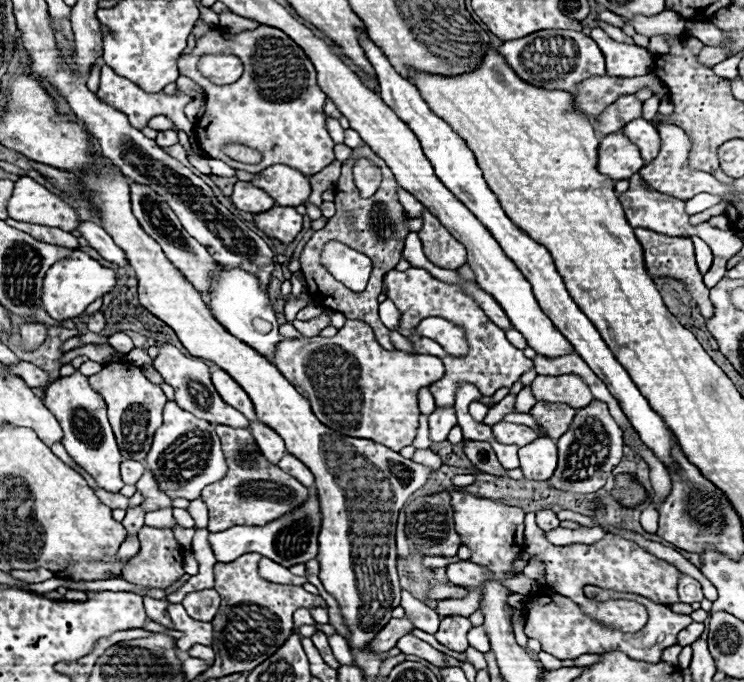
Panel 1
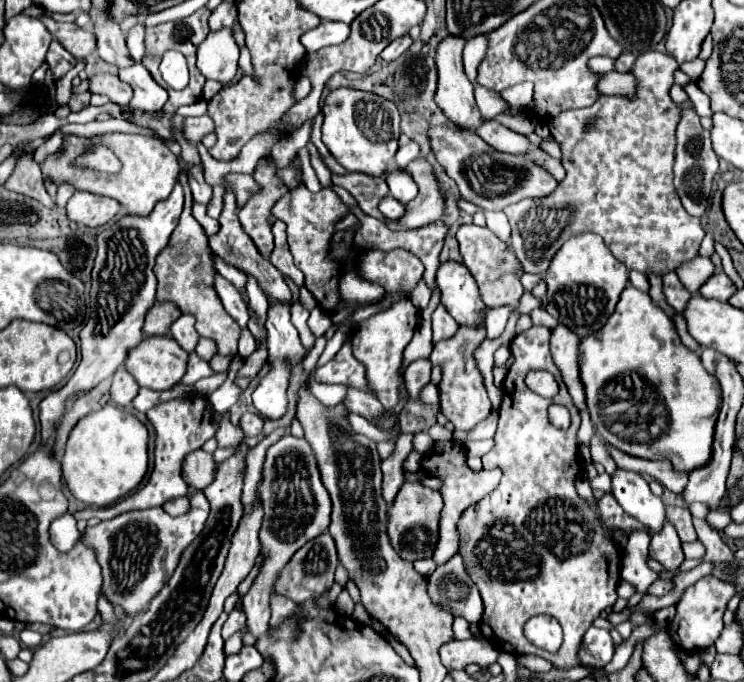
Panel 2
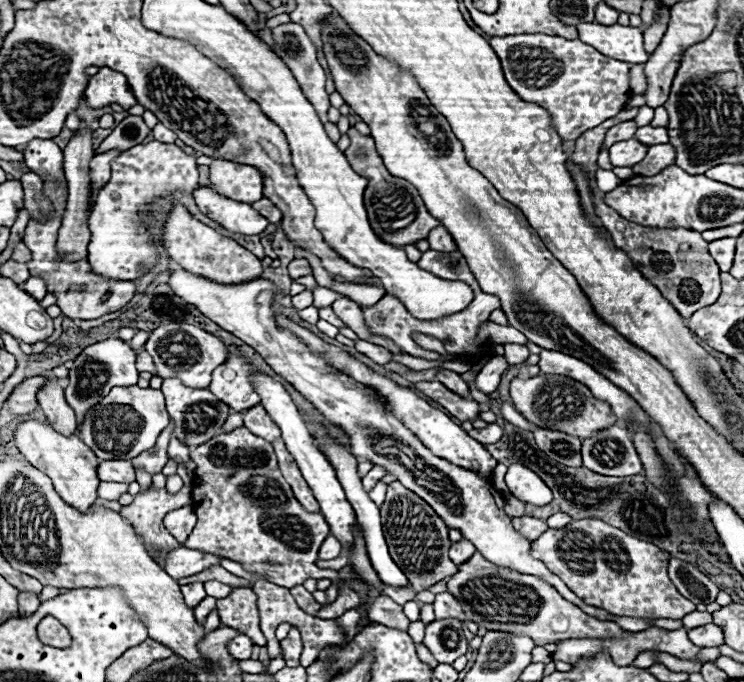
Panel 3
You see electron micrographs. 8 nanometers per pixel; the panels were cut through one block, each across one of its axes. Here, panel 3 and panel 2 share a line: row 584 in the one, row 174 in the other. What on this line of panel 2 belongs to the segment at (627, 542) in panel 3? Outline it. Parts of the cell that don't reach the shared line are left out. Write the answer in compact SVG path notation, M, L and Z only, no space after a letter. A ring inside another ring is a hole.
M648 50L638 56L632 70L640 80L638 100L626 100L622 96L600 96L592 106L566 110L548 122L552 136L562 146L562 166L566 168L566 178L548 196L536 200L528 198L504 208L504 214L512 226L512 250L522 262L524 272L544 274L560 246L568 238L584 232L600 234L616 260L624 262L628 270L638 270L644 274L666 274L698 256L704 228L700 218L684 212L672 176L676 126L680 120L680 108L676 108L670 98L676 70L678 62L672 56Z

